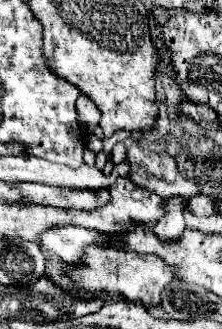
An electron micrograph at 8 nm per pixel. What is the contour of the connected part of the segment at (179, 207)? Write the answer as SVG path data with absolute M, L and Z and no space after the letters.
M171 197L165 205L165 217L153 227L153 233L157 233L157 237L161 237L163 241L181 239L181 233L185 229L183 207L185 207L185 201L181 197Z

